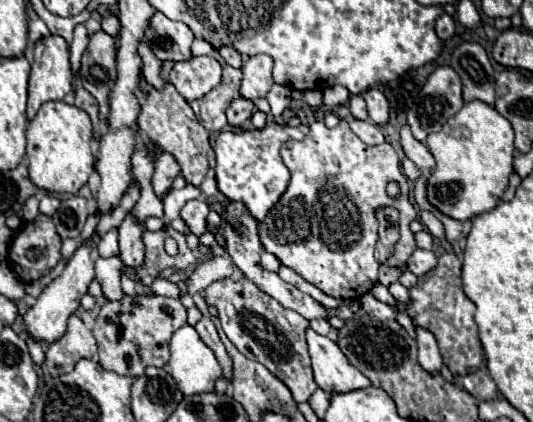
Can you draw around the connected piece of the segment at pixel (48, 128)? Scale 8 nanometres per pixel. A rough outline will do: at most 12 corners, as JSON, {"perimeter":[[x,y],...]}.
{"perimeter":[[43,103],[27,123],[29,179],[77,193],[93,171],[89,115]]}

